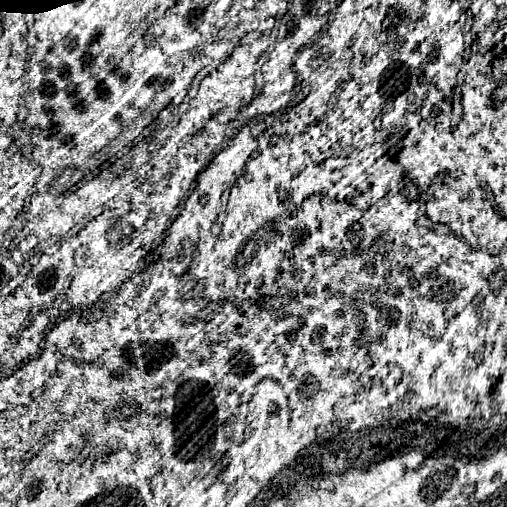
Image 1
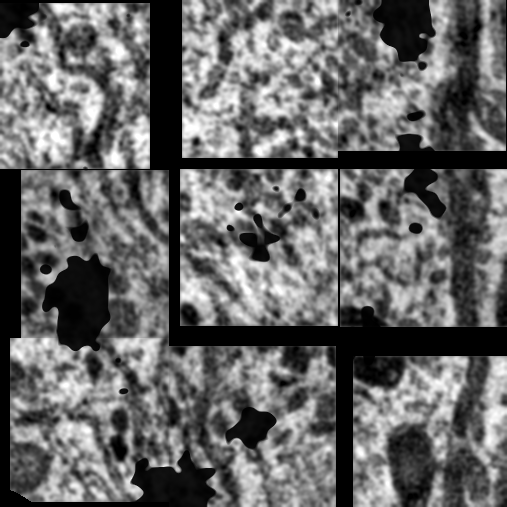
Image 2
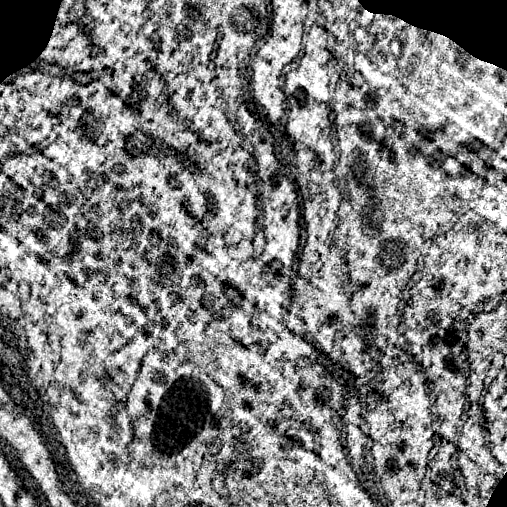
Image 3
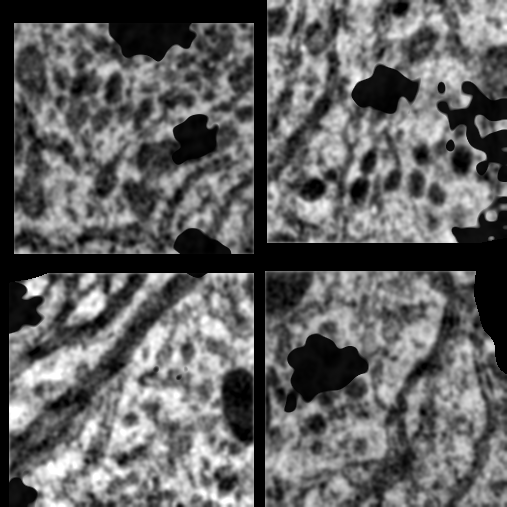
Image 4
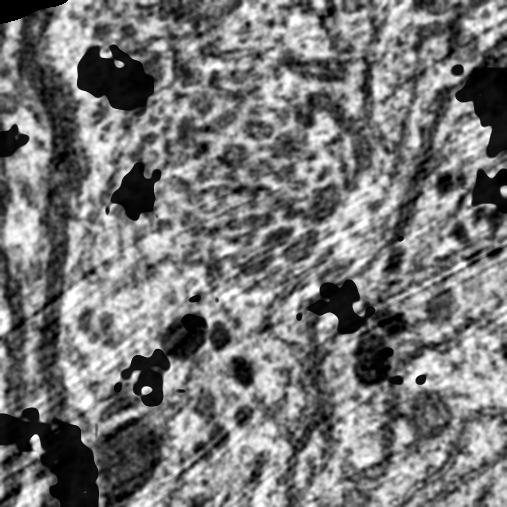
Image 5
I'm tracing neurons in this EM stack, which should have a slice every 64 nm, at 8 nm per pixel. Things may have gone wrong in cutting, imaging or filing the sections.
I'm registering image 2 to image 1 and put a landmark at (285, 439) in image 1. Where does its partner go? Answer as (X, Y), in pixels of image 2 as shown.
(426, 256)

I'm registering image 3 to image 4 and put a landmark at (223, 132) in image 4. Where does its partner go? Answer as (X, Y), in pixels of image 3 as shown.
(199, 180)

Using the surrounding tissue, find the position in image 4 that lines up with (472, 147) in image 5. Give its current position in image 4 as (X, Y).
(311, 200)

